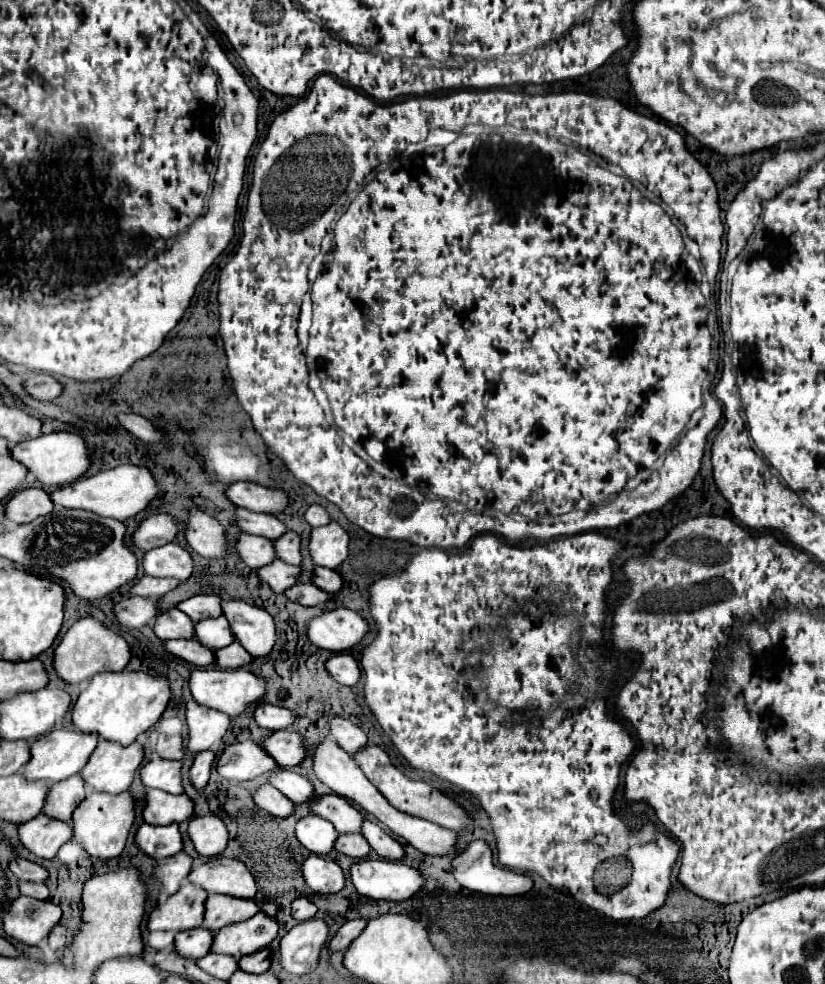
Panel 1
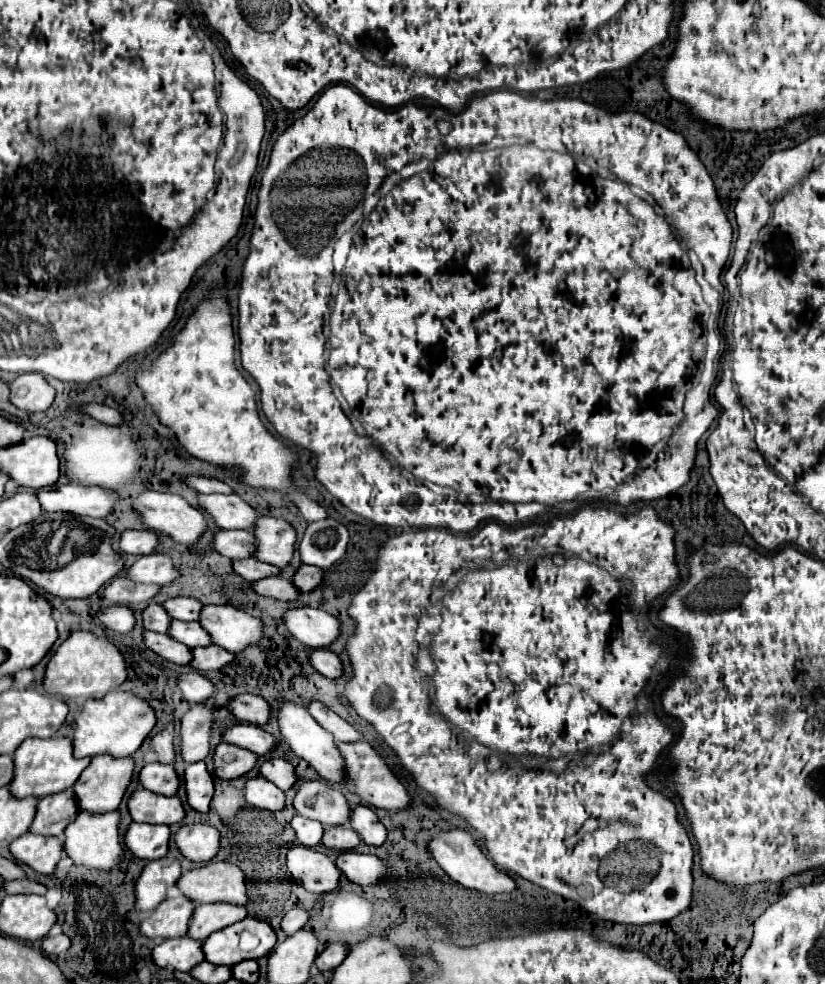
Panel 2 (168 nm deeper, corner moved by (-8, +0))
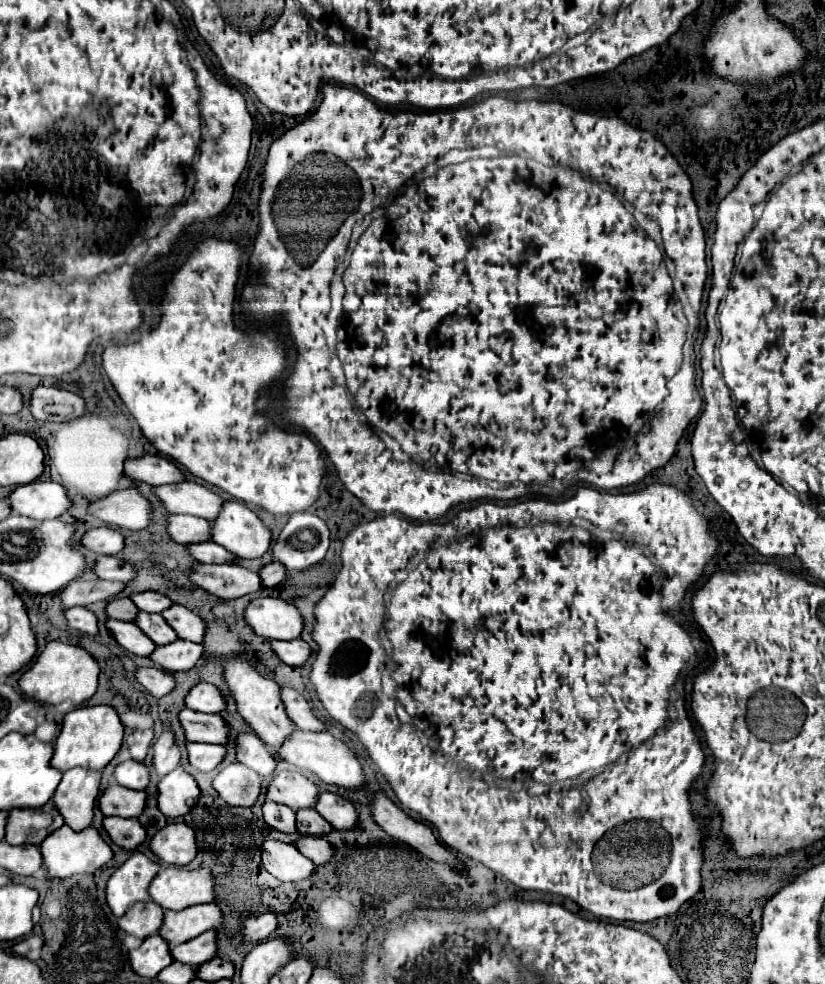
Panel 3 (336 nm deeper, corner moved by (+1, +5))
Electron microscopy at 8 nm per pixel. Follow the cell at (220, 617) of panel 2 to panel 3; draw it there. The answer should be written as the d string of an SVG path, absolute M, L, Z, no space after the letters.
M173 605L169 611L163 611L163 617L169 623L173 623L179 639L203 643L203 637L207 633L207 625L195 611L187 609L183 605Z

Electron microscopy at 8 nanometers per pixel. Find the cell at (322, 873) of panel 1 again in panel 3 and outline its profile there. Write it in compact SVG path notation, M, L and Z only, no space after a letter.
M265 841L261 845L261 861L279 881L303 881L317 869L315 863L307 859L293 843L283 841Z

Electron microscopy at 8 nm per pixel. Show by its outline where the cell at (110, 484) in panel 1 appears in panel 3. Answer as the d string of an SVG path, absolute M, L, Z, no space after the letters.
M33 481L11 493L11 507L33 519L55 519L65 515L73 507L73 501L69 499L67 489L59 483Z

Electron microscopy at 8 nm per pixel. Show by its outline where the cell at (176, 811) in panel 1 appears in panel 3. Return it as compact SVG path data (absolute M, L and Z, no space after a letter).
M117 783L109 785L99 799L103 815L117 817L139 817L147 807L147 793L133 791L129 787L119 787Z

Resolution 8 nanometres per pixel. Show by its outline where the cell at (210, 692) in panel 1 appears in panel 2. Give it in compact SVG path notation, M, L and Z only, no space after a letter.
M198 672L180 674L176 684L178 684L184 700L188 700L188 702L204 702L214 692L212 682L208 678L204 678L202 674L198 674Z

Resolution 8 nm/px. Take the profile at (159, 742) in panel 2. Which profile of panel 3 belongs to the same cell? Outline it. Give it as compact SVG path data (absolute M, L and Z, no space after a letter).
M137 729L137 731L133 733L133 737L135 737L135 745L131 747L131 757L133 757L133 759L137 759L137 761L143 761L143 759L147 757L149 749L151 749L153 729L145 729L145 731Z

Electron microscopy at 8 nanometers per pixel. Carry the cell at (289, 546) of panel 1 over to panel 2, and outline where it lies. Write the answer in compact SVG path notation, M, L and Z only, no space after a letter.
M258 516L252 532L256 538L254 558L272 564L276 568L284 568L290 562L294 554L296 532L286 520L272 516Z

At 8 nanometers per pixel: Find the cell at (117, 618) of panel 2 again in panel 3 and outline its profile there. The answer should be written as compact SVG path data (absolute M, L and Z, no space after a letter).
M71 607L71 609L65 611L65 617L67 617L69 627L73 627L77 631L91 633L91 635L99 633L99 619L97 619L97 615L93 611L85 609L85 607Z

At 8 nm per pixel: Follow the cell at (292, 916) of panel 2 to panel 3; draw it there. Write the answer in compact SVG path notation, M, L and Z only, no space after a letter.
M275 913L249 917L243 923L243 931L245 931L245 939L247 941L261 941L267 935L271 935L275 929L277 929L277 915Z

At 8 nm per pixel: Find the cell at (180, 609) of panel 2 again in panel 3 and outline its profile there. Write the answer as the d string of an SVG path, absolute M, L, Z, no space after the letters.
M145 591L145 593L137 593L131 597L133 603L137 603L137 607L141 611L147 613L163 613L165 609L169 609L173 605L173 601L161 593L153 593L153 591Z

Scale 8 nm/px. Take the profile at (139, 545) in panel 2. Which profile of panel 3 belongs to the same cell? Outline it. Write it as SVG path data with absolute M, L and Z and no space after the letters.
M97 527L83 535L81 543L101 555L117 555L125 547L125 537L113 527Z

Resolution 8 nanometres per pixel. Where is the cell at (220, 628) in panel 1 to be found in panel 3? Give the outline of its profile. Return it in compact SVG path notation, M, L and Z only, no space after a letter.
M143 613L137 619L137 625L145 631L145 635L149 635L149 639L153 639L153 643L157 645L167 645L177 641L177 631L159 615L159 613Z

